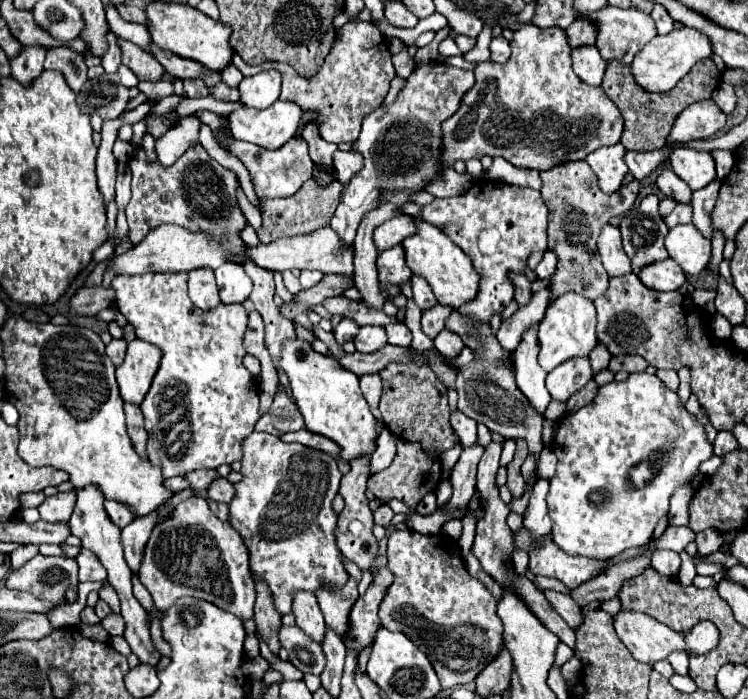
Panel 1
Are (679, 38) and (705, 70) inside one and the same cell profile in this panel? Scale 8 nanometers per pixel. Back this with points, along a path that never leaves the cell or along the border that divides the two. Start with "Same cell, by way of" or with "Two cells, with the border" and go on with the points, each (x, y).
Two cells, with the border (653, 93), (667, 93), (678, 84), (682, 77), (685, 77), (690, 72), (690, 69), (698, 61), (711, 58)

